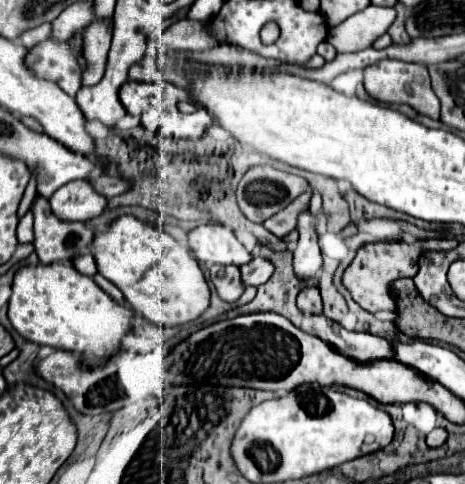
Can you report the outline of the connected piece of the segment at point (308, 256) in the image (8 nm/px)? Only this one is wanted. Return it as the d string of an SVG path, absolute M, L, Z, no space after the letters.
M310 208L300 212L298 216L298 244L294 250L294 272L298 278L312 278L318 274L322 266L322 256L318 248L318 236L314 230L314 216Z

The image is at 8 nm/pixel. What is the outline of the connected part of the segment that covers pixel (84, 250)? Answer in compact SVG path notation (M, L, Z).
M36 196L32 204L32 214L34 214L34 248L42 264L52 264L58 260L72 260L74 256L88 254L90 244L92 244L92 230L84 228L82 222L66 222L58 220L54 212L50 210L50 204L44 196Z

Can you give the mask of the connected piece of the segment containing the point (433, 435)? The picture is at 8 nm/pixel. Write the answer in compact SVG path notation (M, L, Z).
M434 428L434 430L426 436L426 444L428 444L430 448L438 448L438 446L442 446L442 444L446 442L446 436L448 436L448 432L446 432L444 428Z

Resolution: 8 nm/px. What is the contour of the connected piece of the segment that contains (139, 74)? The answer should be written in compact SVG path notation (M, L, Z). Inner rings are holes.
M144 56L142 62L138 62L130 68L130 78L140 80L140 82L160 82L160 80L164 80L164 72L160 70L160 66L154 58Z

